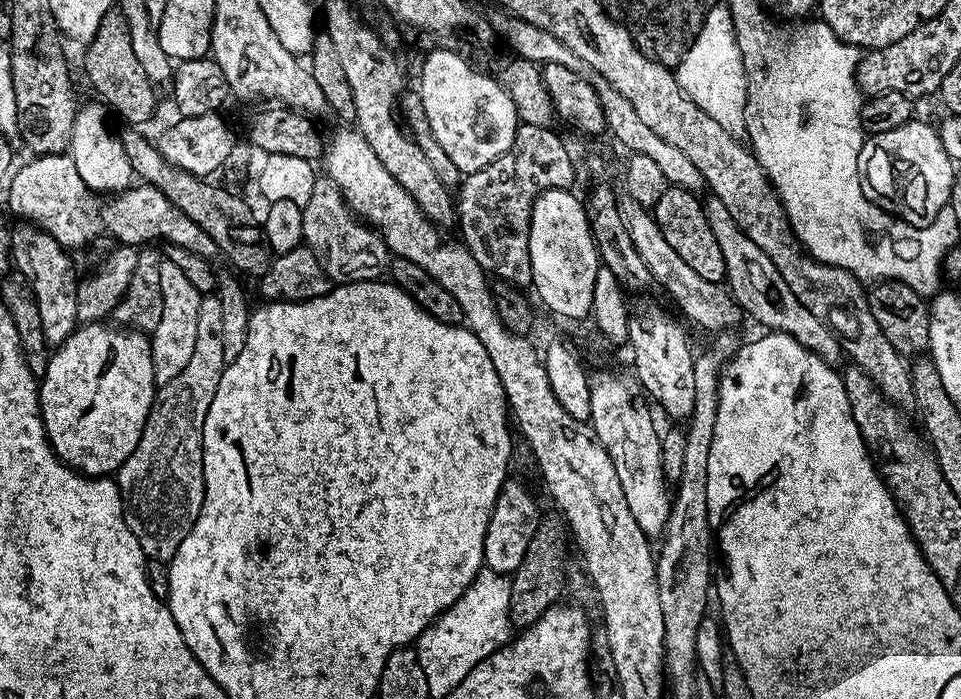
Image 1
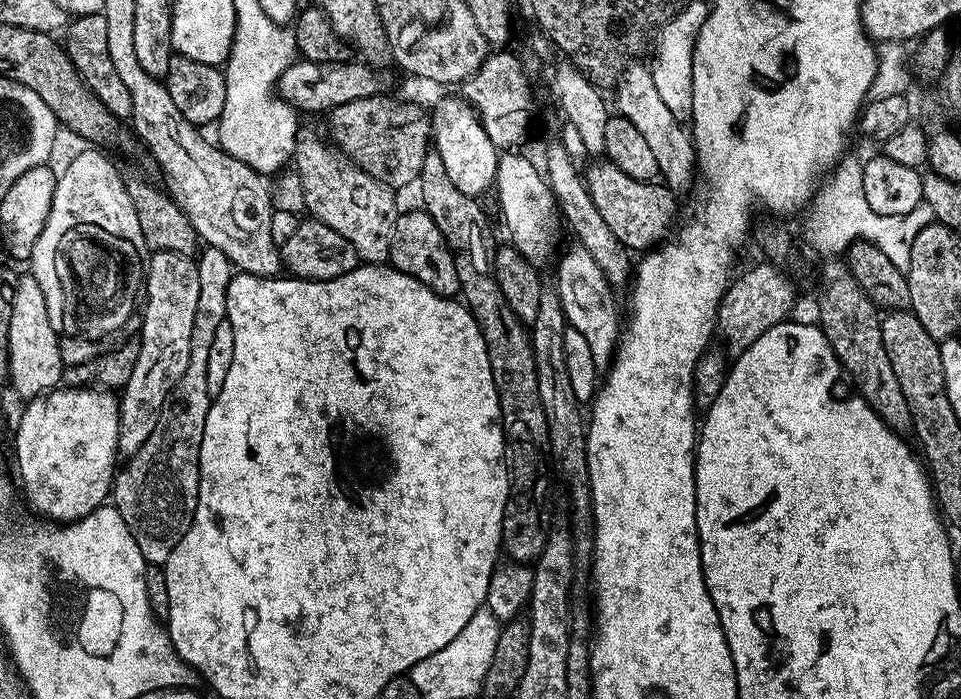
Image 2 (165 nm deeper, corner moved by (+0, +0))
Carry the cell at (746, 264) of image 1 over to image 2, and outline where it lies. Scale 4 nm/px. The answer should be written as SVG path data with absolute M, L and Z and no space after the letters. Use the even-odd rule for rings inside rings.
M633 62L627 65L619 76L620 81L616 84L615 111L630 118L630 122L634 122L634 126L638 126L638 130L646 137L646 142L658 162L663 183L673 192L683 194L691 186L692 179L695 176L697 179L698 176L696 147L692 144L689 129L678 118L674 118L666 102L662 102L658 86L654 86L651 67L647 63L644 65L644 62Z

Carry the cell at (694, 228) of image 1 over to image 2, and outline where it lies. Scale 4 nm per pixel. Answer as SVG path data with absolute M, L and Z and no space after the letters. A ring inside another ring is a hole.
M607 158L592 163L594 164L589 166L588 172L586 168L588 193L590 198L594 198L594 206L598 206L598 214L602 214L606 226L610 226L610 231L614 233L614 238L618 238L618 242L622 242L629 250L648 250L659 245L667 237L664 235L668 231L671 233L677 223L677 193L663 182L630 178L630 174L622 174L622 170L618 170L618 166L614 166Z

